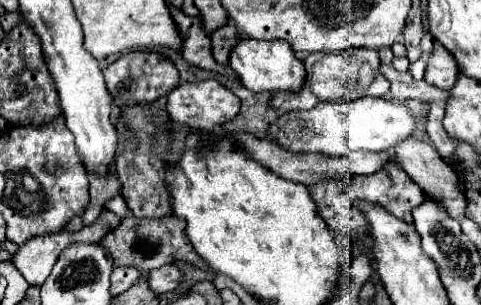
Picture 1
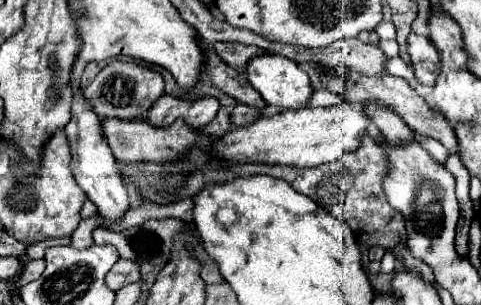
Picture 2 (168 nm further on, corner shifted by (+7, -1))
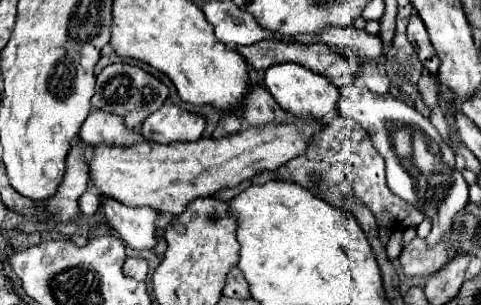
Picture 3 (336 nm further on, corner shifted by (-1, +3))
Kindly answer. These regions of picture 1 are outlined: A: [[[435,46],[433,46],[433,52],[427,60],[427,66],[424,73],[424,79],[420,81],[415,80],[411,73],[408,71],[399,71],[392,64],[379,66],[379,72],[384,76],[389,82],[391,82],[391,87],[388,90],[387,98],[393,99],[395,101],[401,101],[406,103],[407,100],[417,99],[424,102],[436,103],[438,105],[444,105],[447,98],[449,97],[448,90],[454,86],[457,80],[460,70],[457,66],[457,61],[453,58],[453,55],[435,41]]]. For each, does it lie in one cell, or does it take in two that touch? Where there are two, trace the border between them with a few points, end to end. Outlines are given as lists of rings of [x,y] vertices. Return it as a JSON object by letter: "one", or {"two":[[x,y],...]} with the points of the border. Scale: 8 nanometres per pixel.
{"A":{"two":[[424,78],[429,84],[447,91]]}}

